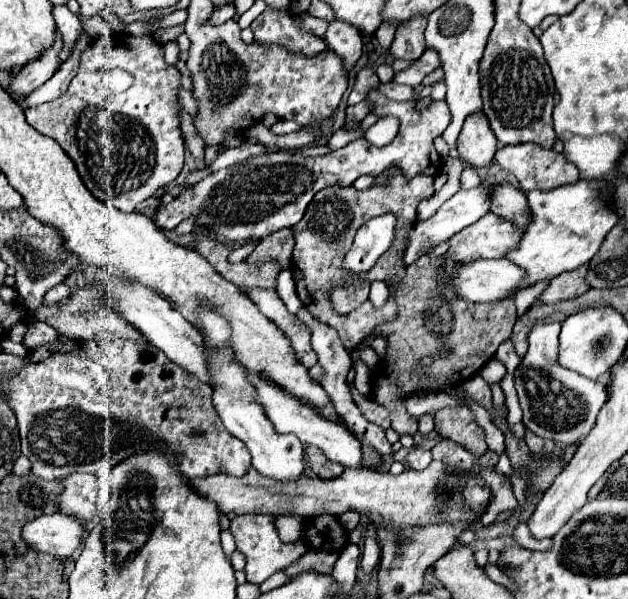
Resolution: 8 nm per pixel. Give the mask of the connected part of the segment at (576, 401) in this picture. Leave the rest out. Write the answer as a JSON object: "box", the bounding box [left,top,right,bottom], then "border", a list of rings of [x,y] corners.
{"box":[514,323,606,445],"border":[[[560,323],[534,325],[530,329],[530,347],[520,367],[514,371],[514,381],[524,411],[524,425],[540,437],[554,439],[562,445],[576,445],[590,433],[600,407],[606,403],[606,385],[602,381],[590,381],[574,371],[566,371],[556,363],[558,333]]]}

